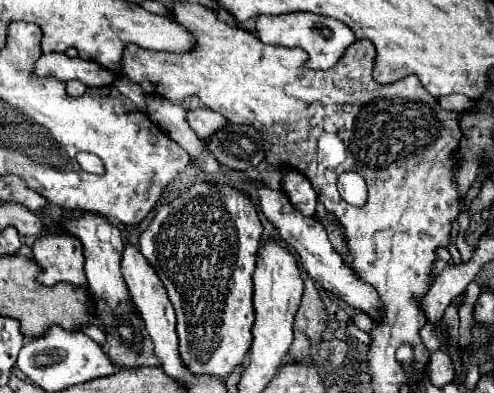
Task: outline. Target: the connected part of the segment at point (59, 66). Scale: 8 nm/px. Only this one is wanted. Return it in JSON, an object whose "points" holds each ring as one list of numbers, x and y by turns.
{"points":[[47,53,41,55,35,63,37,75,51,75,57,81,83,81,87,87,107,87,113,83,115,73,97,65,95,61,87,61,81,57,67,57,65,53]]}

